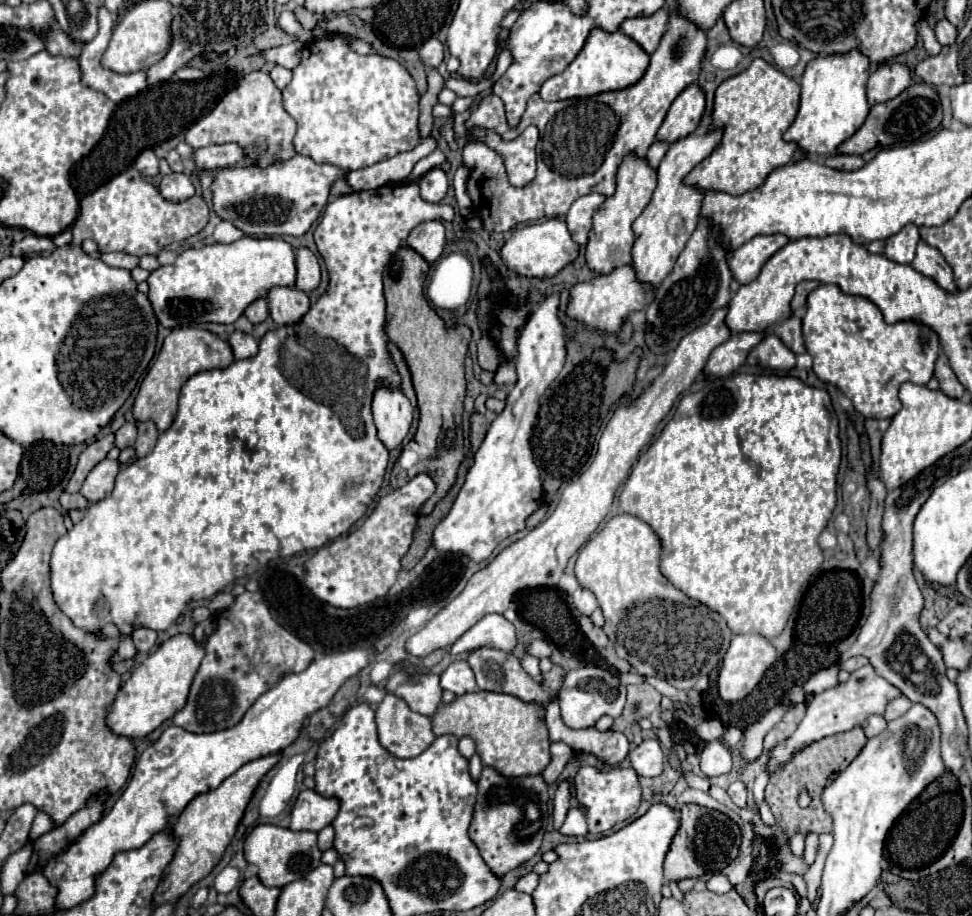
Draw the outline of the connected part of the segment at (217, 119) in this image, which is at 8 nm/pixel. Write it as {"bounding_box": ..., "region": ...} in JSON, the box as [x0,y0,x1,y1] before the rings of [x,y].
{"bounding_box":[186,71,296,165],"region":[[[254,71],[244,75],[242,81],[228,91],[204,119],[186,131],[186,143],[192,149],[200,149],[224,141],[240,141],[240,145],[252,145],[252,153],[248,153],[248,157],[256,165],[270,165],[296,155],[292,145],[294,135],[296,121],[282,107],[282,91],[272,83],[268,73]]]}

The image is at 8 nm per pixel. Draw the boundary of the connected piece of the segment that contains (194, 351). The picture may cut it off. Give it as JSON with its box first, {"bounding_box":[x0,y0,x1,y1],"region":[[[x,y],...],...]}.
{"bounding_box":[132,327,234,431],"region":[[[196,327],[172,329],[172,333],[164,339],[162,351],[158,353],[154,365],[150,367],[148,375],[144,377],[144,381],[138,389],[138,395],[136,395],[136,401],[132,407],[134,419],[136,421],[154,421],[158,431],[166,431],[176,417],[178,395],[180,395],[182,385],[188,381],[188,377],[192,377],[200,371],[228,367],[232,361],[234,361],[234,357],[232,357],[232,349],[228,349],[228,341],[218,339],[214,333],[196,329]]]}

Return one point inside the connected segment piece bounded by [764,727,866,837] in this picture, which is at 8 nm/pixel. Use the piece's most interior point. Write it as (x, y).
(814, 767)

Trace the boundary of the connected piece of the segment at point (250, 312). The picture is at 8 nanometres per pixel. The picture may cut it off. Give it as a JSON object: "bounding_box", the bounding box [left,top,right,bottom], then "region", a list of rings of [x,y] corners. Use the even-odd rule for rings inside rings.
{"bounding_box":[244,299,268,323],"region":[[[256,299],[252,301],[246,309],[244,309],[244,315],[248,317],[250,323],[262,323],[266,317],[268,317],[268,305],[264,299]]]}

